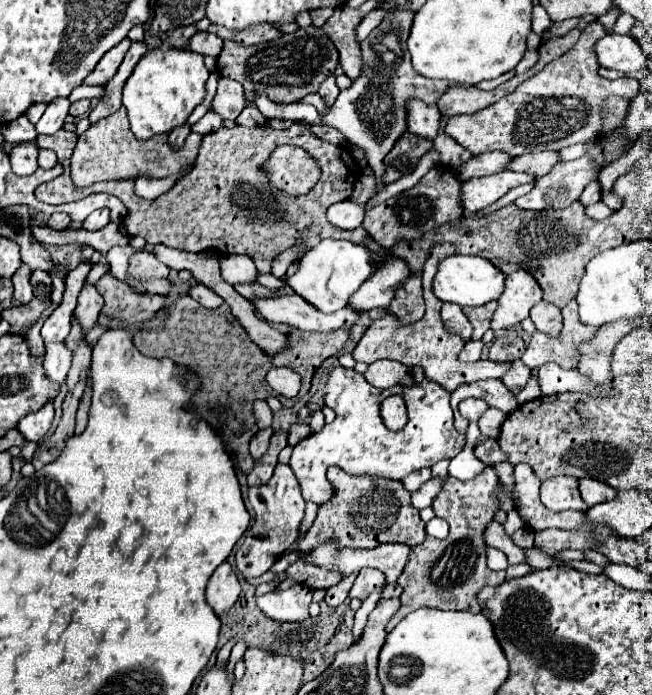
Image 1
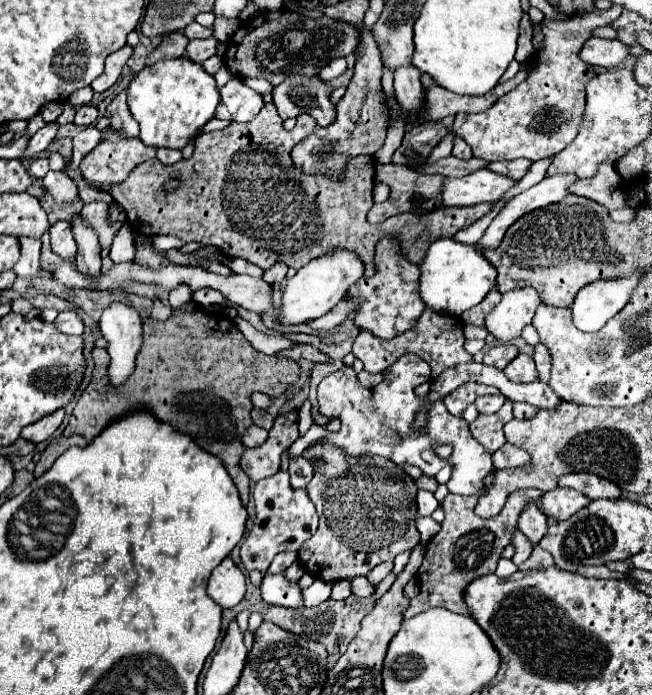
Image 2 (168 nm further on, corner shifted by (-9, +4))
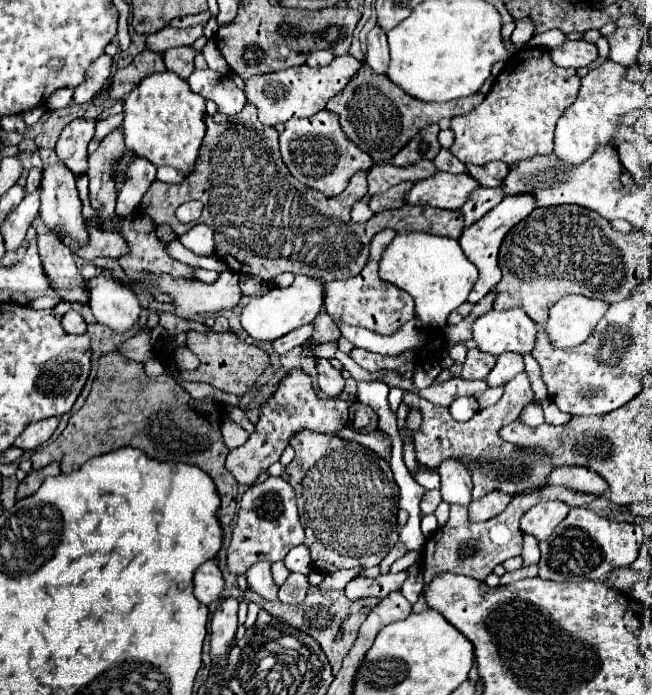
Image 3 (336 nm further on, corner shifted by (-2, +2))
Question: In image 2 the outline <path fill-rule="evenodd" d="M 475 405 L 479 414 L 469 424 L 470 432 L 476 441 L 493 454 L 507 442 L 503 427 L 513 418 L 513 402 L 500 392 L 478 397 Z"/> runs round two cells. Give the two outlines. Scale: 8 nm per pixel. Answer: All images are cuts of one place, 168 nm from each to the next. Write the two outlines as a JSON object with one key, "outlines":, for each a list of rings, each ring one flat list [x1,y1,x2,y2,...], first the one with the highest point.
{"outlines":[[[502,392,497,395,483,395,475,399,475,405,482,414,492,414,498,412,506,401,506,397]],[[506,398,502,408,496,413,482,414,469,424,474,439,480,442,488,452,493,454,503,448,506,437,503,431,504,424,513,418,513,402]]]}

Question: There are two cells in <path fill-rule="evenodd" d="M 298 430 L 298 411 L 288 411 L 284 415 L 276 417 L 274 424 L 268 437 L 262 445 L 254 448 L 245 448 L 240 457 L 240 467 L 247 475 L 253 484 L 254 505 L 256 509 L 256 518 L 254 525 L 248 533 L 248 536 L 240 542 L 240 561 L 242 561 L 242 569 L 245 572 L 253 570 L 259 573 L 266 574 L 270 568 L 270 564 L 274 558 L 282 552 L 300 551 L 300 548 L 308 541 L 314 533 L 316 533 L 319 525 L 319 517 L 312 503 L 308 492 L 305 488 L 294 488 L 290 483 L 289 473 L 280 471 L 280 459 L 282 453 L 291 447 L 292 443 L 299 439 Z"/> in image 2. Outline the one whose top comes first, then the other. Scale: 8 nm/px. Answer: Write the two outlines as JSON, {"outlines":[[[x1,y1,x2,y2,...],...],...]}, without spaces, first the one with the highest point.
{"outlines":[[[288,411,275,418,262,445,245,448,240,457,240,467,252,484,278,473,282,453,299,439,298,432,298,411]],[[278,473,253,484,256,518,248,536,240,542,240,561,245,572,253,570,266,574,274,558,282,552,300,551,300,548,316,533,319,517,305,488,294,488,289,473]]]}

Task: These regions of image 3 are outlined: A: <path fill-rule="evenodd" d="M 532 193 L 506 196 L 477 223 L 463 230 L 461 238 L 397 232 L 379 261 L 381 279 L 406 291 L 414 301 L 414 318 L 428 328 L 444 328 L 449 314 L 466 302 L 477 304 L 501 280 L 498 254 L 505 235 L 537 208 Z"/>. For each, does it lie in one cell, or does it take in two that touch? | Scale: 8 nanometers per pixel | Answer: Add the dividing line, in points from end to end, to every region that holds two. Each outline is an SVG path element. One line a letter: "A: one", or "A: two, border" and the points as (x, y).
A: two, border (458, 240), (464, 254), (478, 271), (478, 277), (466, 299), (467, 301)

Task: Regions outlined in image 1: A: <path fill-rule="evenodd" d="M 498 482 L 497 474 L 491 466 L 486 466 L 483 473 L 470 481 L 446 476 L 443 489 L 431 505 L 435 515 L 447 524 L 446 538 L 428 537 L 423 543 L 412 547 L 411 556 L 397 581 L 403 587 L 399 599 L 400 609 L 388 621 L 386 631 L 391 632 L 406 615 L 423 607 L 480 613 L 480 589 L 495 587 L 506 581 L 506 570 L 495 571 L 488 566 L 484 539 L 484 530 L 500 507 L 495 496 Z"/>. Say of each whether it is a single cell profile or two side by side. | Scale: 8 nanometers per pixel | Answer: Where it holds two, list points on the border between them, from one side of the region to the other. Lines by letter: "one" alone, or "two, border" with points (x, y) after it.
A: one

